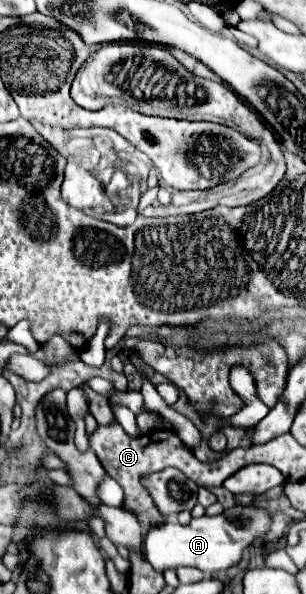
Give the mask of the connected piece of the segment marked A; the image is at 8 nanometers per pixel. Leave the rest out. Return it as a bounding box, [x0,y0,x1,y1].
[144,505,270,573]

